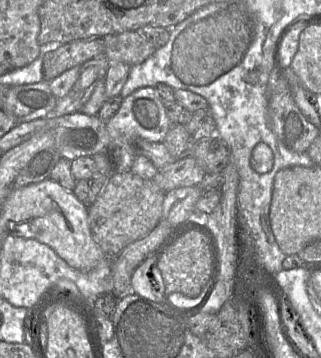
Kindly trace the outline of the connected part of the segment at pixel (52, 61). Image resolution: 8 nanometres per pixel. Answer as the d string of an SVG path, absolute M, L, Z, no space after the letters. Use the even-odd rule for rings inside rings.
M101 37L44 47L42 73L47 82L72 67L81 66L86 61L104 54L104 41Z

